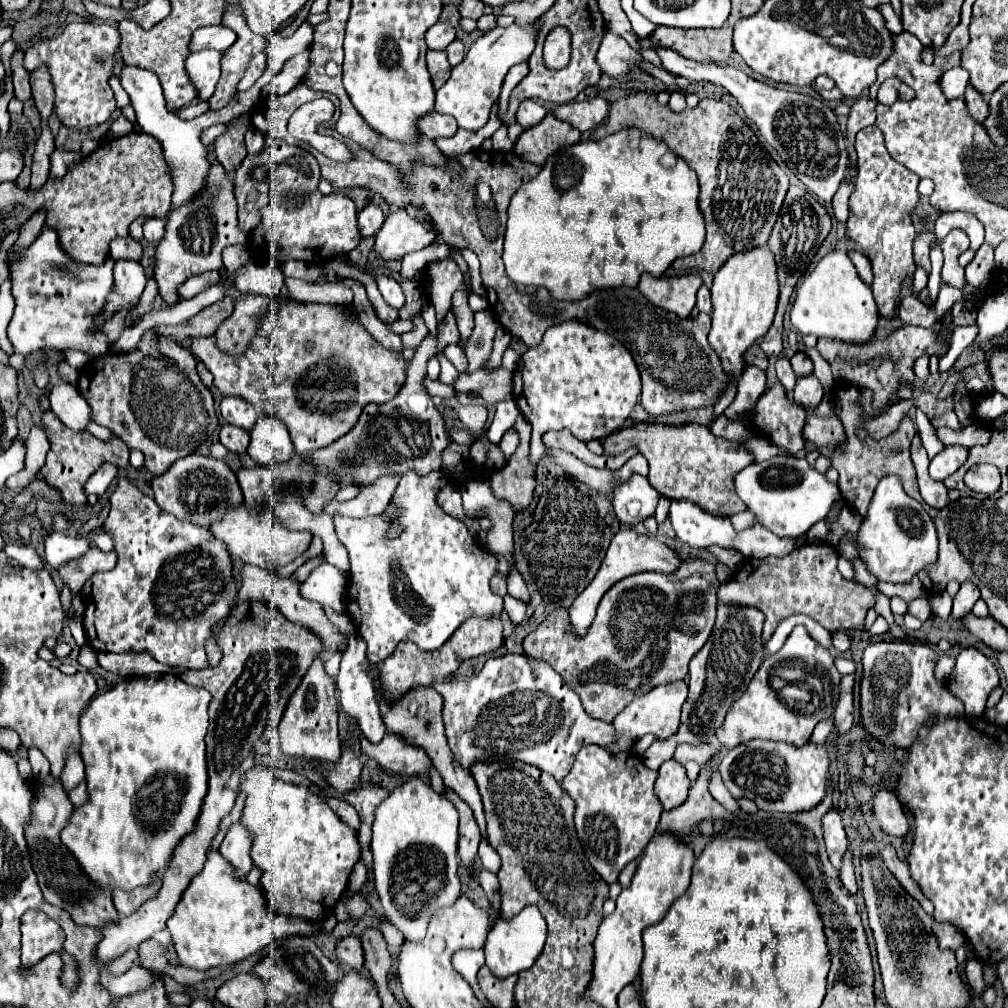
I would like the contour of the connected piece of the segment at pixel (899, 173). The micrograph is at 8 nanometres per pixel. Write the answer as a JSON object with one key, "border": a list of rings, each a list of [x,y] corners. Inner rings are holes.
{"border":[[[873,125],[865,127],[855,137],[859,175],[855,191],[849,197],[849,219],[847,219],[847,239],[857,243],[873,263],[873,295],[883,319],[893,319],[899,305],[903,283],[913,277],[913,239],[915,227],[911,215],[919,203],[919,177],[907,167],[901,167],[893,157],[889,157],[883,143],[883,133]]]}

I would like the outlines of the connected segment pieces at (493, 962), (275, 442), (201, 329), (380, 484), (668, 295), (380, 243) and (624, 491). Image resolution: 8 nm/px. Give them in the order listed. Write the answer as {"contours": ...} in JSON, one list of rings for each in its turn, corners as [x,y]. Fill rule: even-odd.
{"contours":[[[[533,905],[525,907],[511,921],[499,919],[495,923],[495,927],[489,931],[487,941],[485,941],[485,949],[483,949],[485,951],[485,965],[497,977],[509,977],[509,975],[515,975],[515,973],[519,973],[523,969],[529,969],[535,963],[535,959],[539,957],[541,949],[543,949],[545,935],[547,935],[545,919],[539,913],[539,909],[533,907]]],[[[261,417],[251,429],[247,453],[257,465],[273,465],[291,459],[293,443],[287,427],[275,417]]],[[[226,296],[223,300],[203,309],[185,324],[174,324],[169,335],[170,340],[177,337],[177,342],[187,337],[210,336],[219,324],[227,319],[234,310],[234,300]]],[[[385,475],[379,477],[375,483],[367,485],[355,499],[351,501],[330,501],[325,505],[323,511],[331,517],[335,515],[347,515],[347,517],[365,517],[365,515],[373,515],[373,513],[381,513],[395,487],[399,485],[401,475]]],[[[649,273],[641,275],[639,291],[653,305],[663,307],[679,317],[689,317],[695,307],[697,289],[703,285],[697,273],[675,275],[675,277],[653,277]]],[[[399,209],[385,219],[381,231],[375,237],[373,251],[385,261],[395,261],[407,253],[427,247],[433,237],[433,229],[423,223],[417,223],[413,217],[407,215],[405,209]]],[[[633,475],[627,483],[613,491],[615,515],[621,523],[637,525],[655,515],[659,493],[649,485],[647,477]]]]}

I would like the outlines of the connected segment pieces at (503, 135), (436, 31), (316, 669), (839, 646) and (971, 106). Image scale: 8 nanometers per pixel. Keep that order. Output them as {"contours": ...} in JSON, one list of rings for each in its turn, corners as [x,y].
{"contours":[[[[501,123],[501,129],[493,133],[493,151],[511,151],[513,143],[507,137],[507,123]]],[[[435,23],[427,29],[425,41],[429,49],[445,49],[455,39],[455,29],[449,23]]],[[[315,659],[283,713],[283,719],[279,723],[279,749],[289,757],[317,757],[325,763],[337,763],[337,759],[341,759],[337,719],[339,705],[335,697],[335,683],[325,673],[321,659]]],[[[837,631],[837,633],[833,633],[833,643],[835,643],[835,649],[839,651],[839,653],[845,653],[849,647],[851,647],[851,637],[849,637],[849,633],[847,631]]],[[[967,85],[967,91],[965,91],[965,107],[969,115],[979,123],[987,117],[987,107],[989,107],[987,97],[981,97],[975,89],[971,89],[971,85]]]]}

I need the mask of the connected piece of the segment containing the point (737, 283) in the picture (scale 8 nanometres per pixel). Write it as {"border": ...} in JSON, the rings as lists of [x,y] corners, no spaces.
{"border":[[[767,245],[755,247],[747,253],[733,255],[727,259],[727,263],[717,271],[713,287],[711,287],[711,301],[713,301],[713,323],[709,331],[709,345],[717,351],[721,359],[721,367],[727,375],[727,383],[723,393],[719,395],[715,403],[717,417],[729,407],[733,401],[733,395],[737,391],[737,381],[741,379],[741,371],[745,367],[745,351],[769,331],[775,307],[777,307],[777,295],[779,295],[779,283],[777,283],[777,265]]]}

